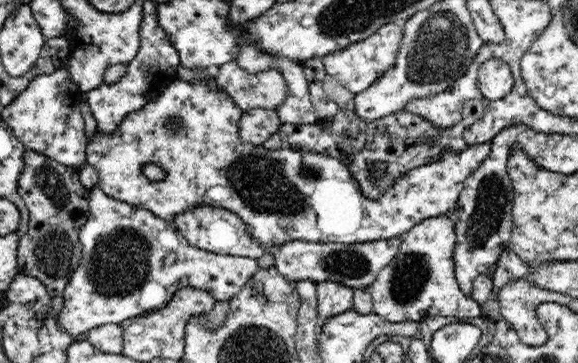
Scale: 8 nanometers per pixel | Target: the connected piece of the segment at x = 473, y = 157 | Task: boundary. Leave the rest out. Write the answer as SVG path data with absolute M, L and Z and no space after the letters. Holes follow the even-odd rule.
M177 80L173 81L153 101L149 101L149 104L145 105L143 109L137 109L133 113L129 113L128 116L123 118L121 125L111 133L111 135L102 135L101 133L95 133L93 139L88 141L85 148L86 161L93 166L99 176L99 186L109 197L113 197L118 201L147 209L157 217L171 222L173 218L181 216L181 213L193 210L197 207L211 206L213 208L223 208L233 212L239 216L247 226L248 232L266 248L272 245L283 245L285 242L291 240L305 240L312 242L329 242L337 244L356 244L361 242L377 241L377 239L391 239L392 237L402 236L407 233L414 225L421 223L423 220L445 216L447 211L457 207L457 203L460 197L460 193L464 187L464 181L481 165L481 162L489 157L491 150L491 143L485 143L477 146L470 146L467 150L461 150L460 152L453 152L451 149L445 149L442 151L441 157L434 162L429 162L427 165L420 165L410 172L407 172L403 177L399 177L395 180L395 183L385 191L385 194L378 201L369 200L367 196L361 191L361 186L357 183L357 180L351 175L351 172L345 165L341 163L340 159L331 157L330 155L323 155L322 153L315 153L314 151L299 151L294 147L286 146L281 150L271 151L266 149L261 144L251 145L241 140L238 133L238 123L240 117L243 115L241 108L237 108L237 105L233 104L233 100L229 98L227 92L223 92L223 89L217 88L215 82L196 82L195 84L187 83L185 81ZM146 163L155 163L164 169L166 176L160 181L148 180L141 172L143 165Z

